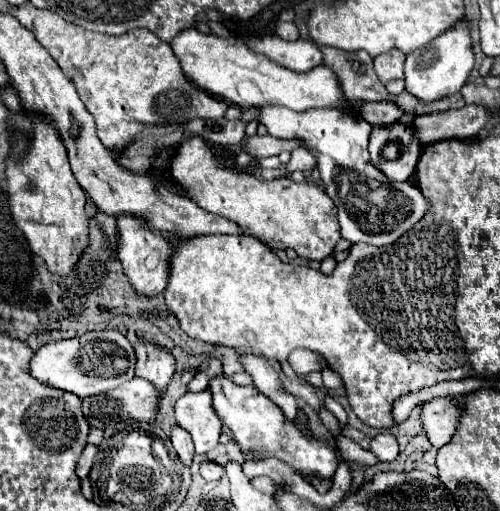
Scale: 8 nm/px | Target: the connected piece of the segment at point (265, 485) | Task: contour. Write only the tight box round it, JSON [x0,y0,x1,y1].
[252,476,277,495]

